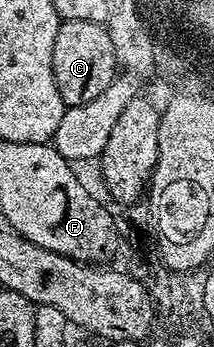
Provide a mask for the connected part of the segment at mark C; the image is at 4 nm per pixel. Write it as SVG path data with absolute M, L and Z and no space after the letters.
M88 20L59 21L56 44L52 44L52 76L56 76L56 88L60 88L60 96L66 101L67 107L87 104L94 100L112 84L119 70L116 48L112 48L112 36L103 23Z

